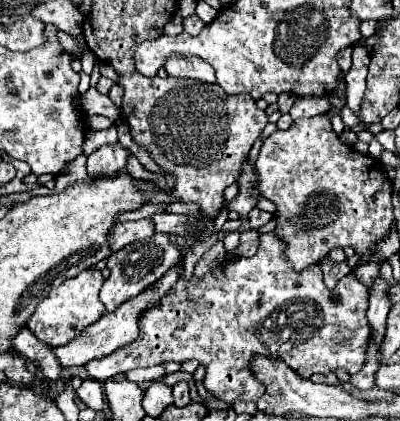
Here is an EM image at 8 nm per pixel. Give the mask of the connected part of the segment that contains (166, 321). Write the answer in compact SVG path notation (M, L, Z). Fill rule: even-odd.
M267 233L267 235L261 235L261 245L259 245L259 251L257 251L257 255L255 257L249 257L249 259L225 259L221 265L217 265L217 267L213 267L211 271L207 271L203 277L191 277L191 279L185 279L183 275L179 277L179 281L167 291L167 295L163 295L161 299L159 299L159 303L157 305L153 305L153 307L147 307L143 313L141 313L141 317L139 317L139 337L133 341L133 343L129 343L127 347L121 347L119 351L113 351L111 355L105 355L103 359L93 359L91 363L87 363L85 365L85 371L87 371L87 375L91 377L91 379L95 379L95 381L107 381L107 379L111 379L111 377L115 377L115 375L119 375L119 373L127 373L127 371L131 371L131 369L137 369L137 367L151 367L151 365L159 365L159 363L169 363L169 361L187 361L187 359L197 359L203 367L205 367L205 389L207 389L207 393L211 393L211 395L215 395L217 399L221 399L221 401L225 401L225 403L229 403L229 405L233 405L233 401L235 399L241 399L241 401L257 401L263 393L265 393L265 385L263 383L259 383L257 381L257 377L253 375L253 371L251 371L251 367L249 367L249 363L251 363L251 359L255 357L255 355L265 355L265 357L271 357L271 359L281 359L281 361L285 361L285 365L289 367L289 369L293 369L299 377L303 377L303 379L309 379L313 373L327 373L327 371L335 371L335 369L343 369L343 371L347 371L349 375L353 375L353 373L357 373L363 365L365 365L365 353L367 353L367 347L369 347L369 341L371 341L371 325L369 325L369 321L367 321L367 307L369 307L369 291L367 291L367 287L355 277L355 273L349 273L349 275L345 275L343 279L339 279L339 283L337 283L337 287L333 289L333 291L337 291L339 293L339 301L335 303L335 301L331 301L331 291L325 287L325 283L323 283L323 273L321 273L321 269L319 269L319 265L315 265L315 263L311 263L311 267L305 267L303 271L297 271L289 261L287 261L287 255L285 255L285 243L283 243L283 239L279 239L275 233Z

